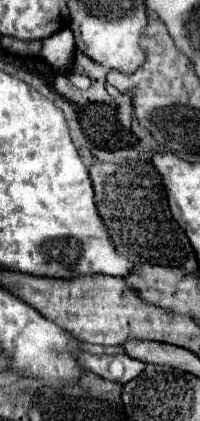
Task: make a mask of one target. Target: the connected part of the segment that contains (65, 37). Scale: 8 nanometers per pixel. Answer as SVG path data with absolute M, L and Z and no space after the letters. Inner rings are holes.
M69 28L59 30L57 34L51 34L49 38L43 40L43 50L41 56L57 70L57 72L69 72L73 64L73 32ZM71 62L71 64L69 64Z

